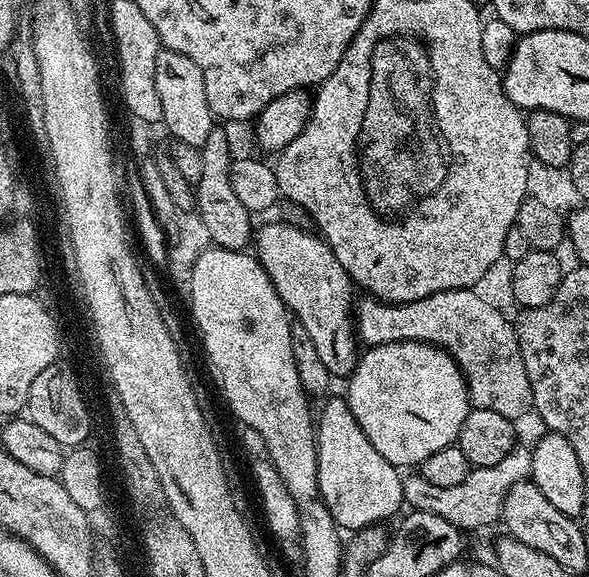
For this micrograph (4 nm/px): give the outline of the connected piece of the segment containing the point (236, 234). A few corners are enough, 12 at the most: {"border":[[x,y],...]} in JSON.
{"border":[[215,126],[200,148],[195,212],[216,247],[245,250],[254,217],[231,186],[235,156]]}

